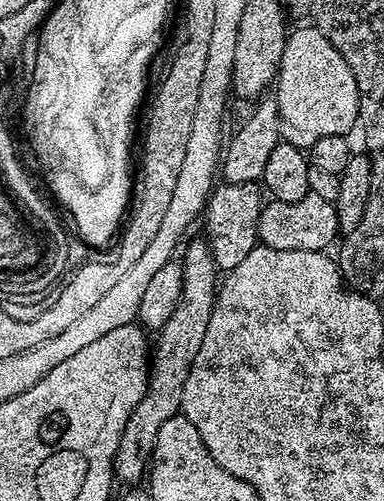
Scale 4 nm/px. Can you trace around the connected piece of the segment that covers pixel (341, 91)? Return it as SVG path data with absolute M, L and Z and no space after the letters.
M311 24L288 33L273 97L279 104L282 141L300 148L309 148L325 136L346 135L347 130L356 129L359 120L359 93L353 72L341 52Z

